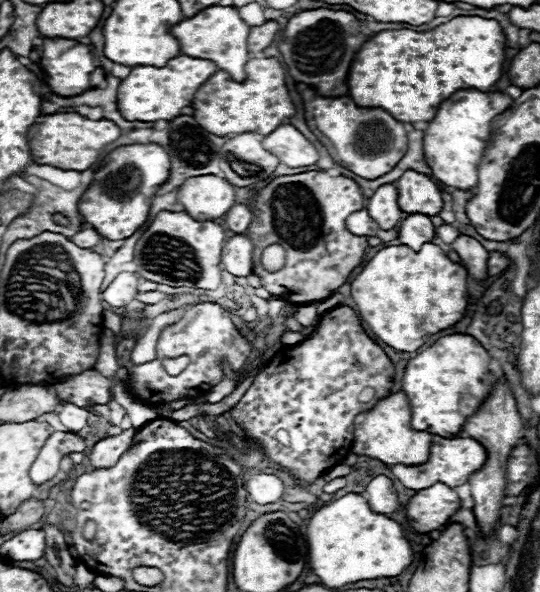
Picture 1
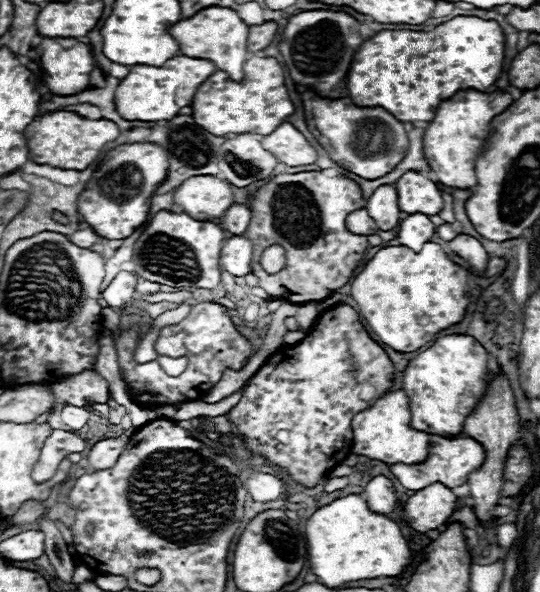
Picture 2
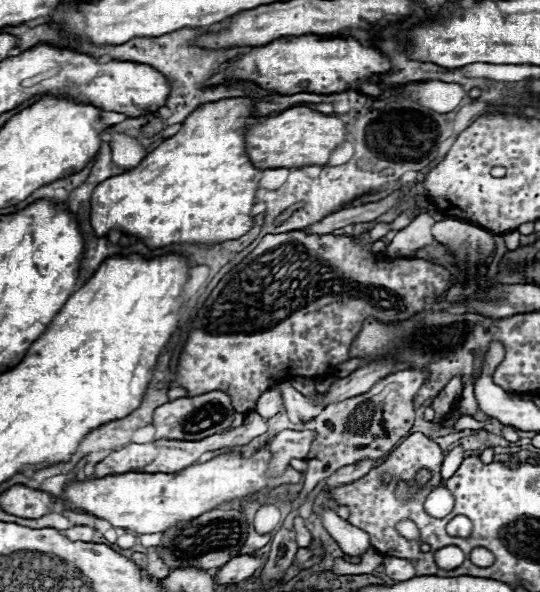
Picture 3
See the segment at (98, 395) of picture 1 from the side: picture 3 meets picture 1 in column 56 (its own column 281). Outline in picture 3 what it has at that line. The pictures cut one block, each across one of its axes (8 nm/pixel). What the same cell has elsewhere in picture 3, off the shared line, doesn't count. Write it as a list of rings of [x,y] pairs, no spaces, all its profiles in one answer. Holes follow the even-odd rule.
[[[282,382],[278,388],[282,392],[284,408],[292,422],[306,422],[322,412],[320,406],[314,406],[306,396],[302,396],[298,390],[294,390],[292,382]]]

